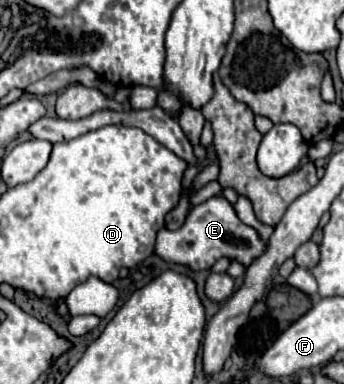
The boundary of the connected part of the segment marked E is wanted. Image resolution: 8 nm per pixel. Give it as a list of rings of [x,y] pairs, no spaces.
[[[219,195],[219,197],[207,199],[201,205],[195,205],[187,213],[187,219],[179,229],[175,231],[161,229],[157,235],[155,253],[165,261],[187,265],[193,271],[199,271],[199,269],[213,267],[213,263],[221,257],[231,257],[247,267],[253,259],[257,259],[265,251],[265,247],[267,245],[259,237],[259,233],[253,227],[247,227],[245,223],[241,223],[233,205]]]

